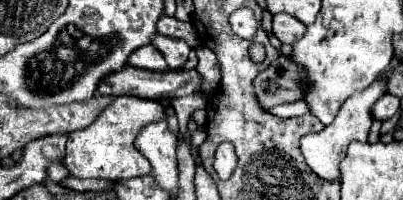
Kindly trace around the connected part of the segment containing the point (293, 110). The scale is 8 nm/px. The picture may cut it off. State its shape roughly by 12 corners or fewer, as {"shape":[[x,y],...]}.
{"shape":[[304,101],[282,104],[268,110],[280,118],[311,114]]}

